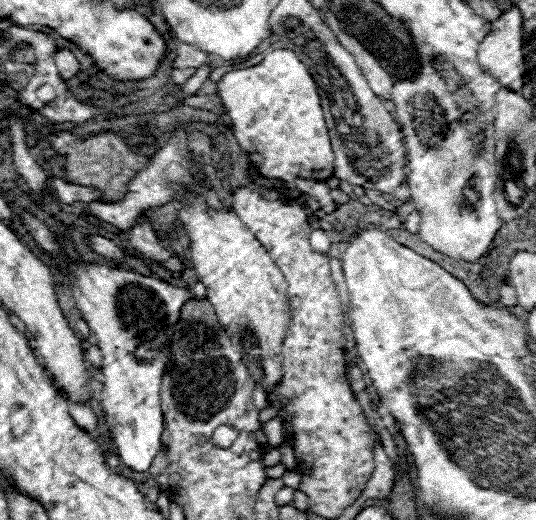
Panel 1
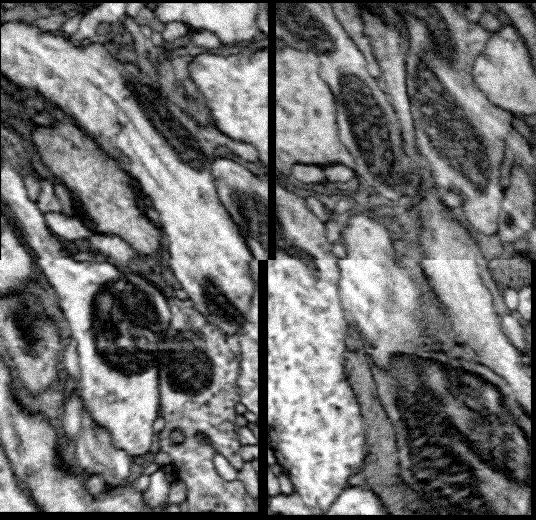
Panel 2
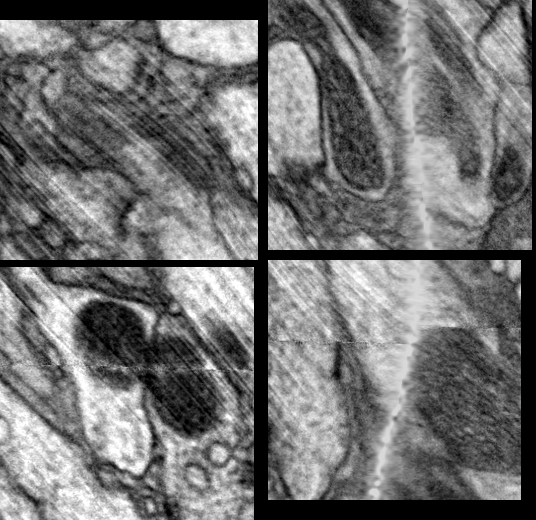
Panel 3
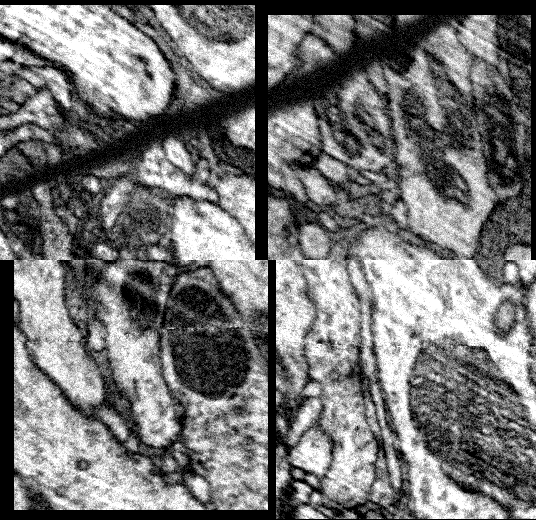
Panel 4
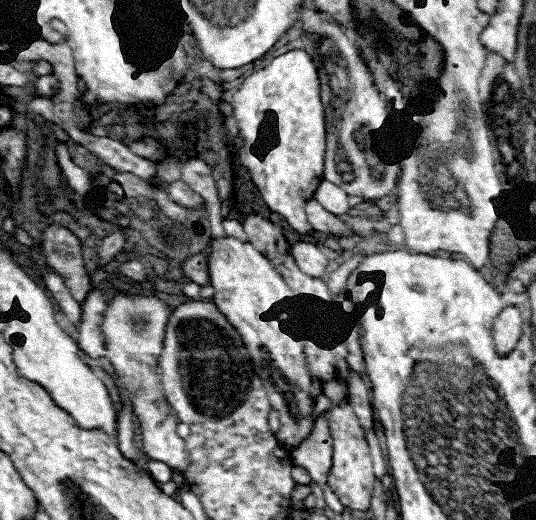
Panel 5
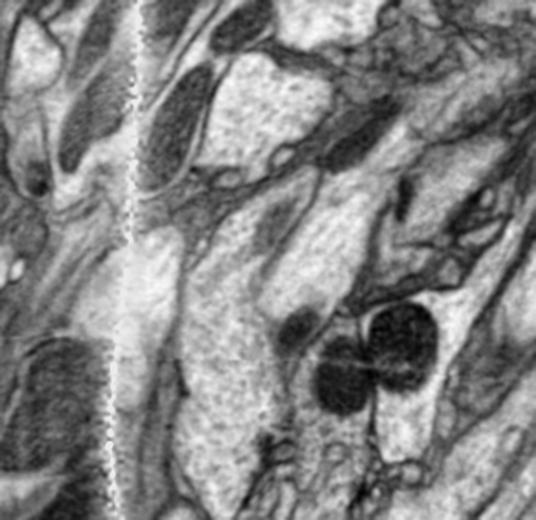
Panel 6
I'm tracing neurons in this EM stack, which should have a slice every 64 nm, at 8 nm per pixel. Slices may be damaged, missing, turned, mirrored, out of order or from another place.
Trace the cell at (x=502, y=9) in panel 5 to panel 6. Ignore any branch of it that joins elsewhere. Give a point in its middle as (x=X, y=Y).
(x=35, y=59)

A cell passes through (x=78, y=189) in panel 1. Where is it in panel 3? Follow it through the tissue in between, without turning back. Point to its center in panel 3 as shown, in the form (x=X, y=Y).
(x=50, y=232)

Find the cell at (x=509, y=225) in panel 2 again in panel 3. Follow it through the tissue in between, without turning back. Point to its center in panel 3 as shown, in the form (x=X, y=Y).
(x=518, y=120)

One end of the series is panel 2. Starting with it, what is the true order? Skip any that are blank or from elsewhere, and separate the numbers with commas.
2, 6, 3, 1, 4, 5

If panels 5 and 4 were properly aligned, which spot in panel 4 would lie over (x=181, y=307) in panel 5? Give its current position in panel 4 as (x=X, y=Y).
(x=179, y=276)

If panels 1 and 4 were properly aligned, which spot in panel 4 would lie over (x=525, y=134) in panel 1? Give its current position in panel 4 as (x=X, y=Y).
(x=509, y=120)

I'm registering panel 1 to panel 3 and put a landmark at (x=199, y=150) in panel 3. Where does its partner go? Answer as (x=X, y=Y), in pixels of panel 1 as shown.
(x=203, y=129)

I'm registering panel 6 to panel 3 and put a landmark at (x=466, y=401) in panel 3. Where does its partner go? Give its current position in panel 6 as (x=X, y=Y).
(x=55, y=409)

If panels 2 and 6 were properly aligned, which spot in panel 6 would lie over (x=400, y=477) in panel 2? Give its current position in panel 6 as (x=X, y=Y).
(x=135, y=488)

